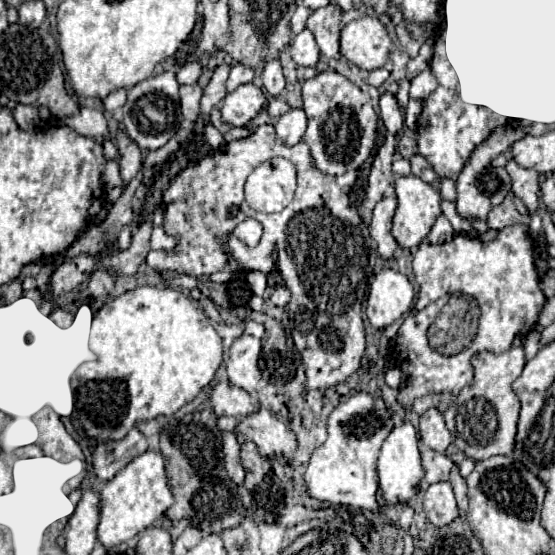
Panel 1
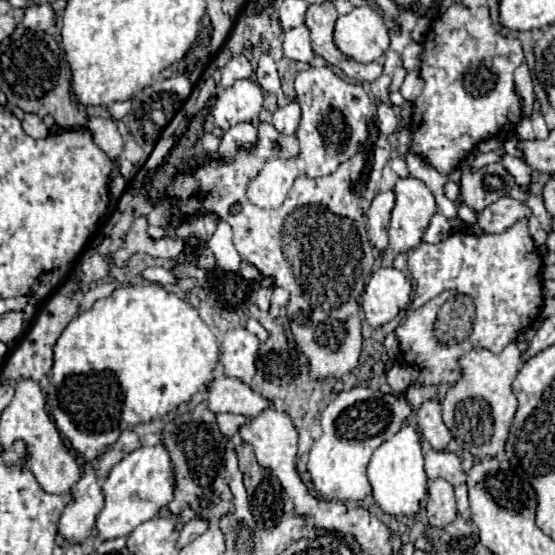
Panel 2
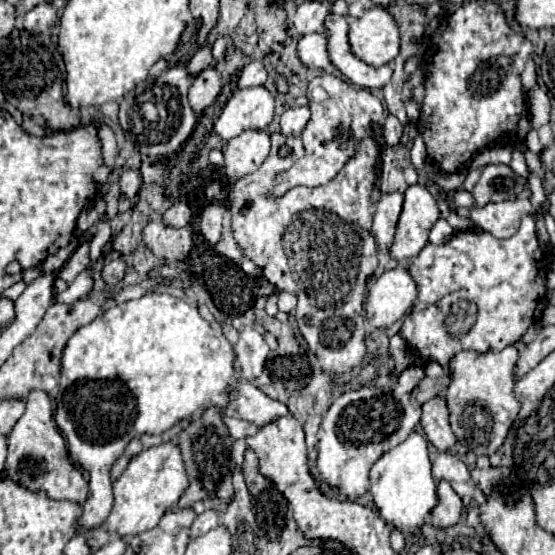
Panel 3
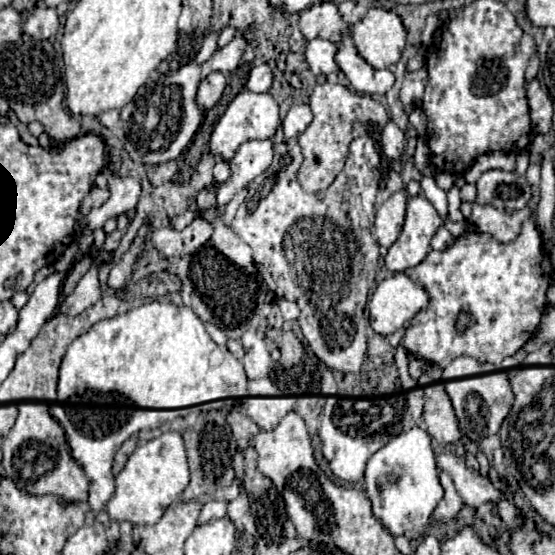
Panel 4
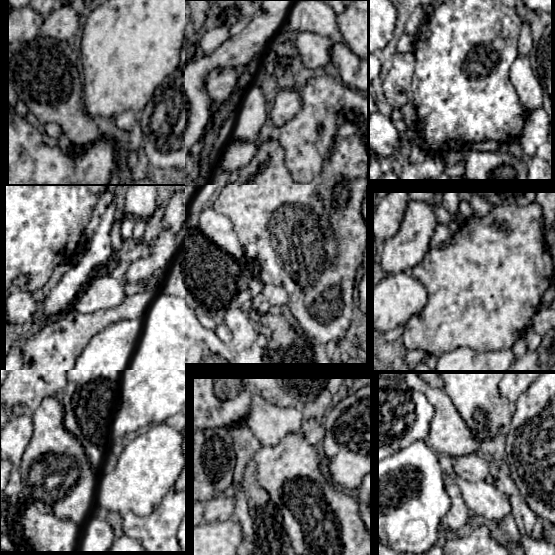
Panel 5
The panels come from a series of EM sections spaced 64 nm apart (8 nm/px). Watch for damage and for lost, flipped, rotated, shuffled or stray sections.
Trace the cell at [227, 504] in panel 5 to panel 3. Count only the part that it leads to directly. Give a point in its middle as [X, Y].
[208, 521]

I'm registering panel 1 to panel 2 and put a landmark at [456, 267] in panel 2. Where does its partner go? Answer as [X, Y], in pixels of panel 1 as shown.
[459, 269]

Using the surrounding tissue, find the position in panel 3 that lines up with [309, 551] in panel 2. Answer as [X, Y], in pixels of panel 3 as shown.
[312, 553]

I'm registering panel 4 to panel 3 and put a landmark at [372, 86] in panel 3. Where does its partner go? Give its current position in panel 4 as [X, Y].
[372, 90]

